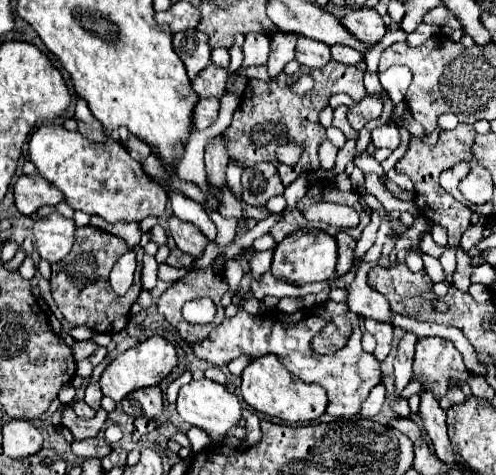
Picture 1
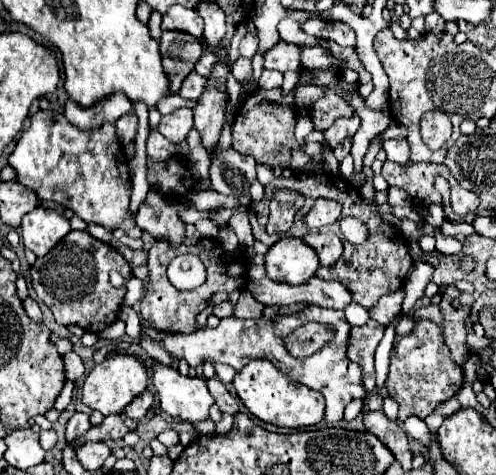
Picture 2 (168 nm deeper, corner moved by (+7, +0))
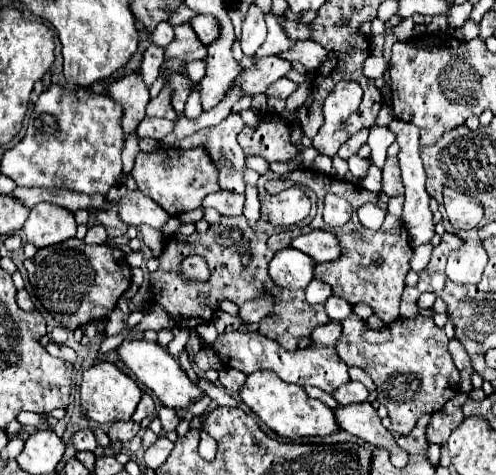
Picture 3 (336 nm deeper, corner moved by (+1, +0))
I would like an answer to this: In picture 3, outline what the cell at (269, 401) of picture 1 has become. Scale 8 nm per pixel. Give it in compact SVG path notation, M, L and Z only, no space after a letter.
M258 371L250 375L240 389L240 401L258 415L258 419L278 433L284 439L300 439L300 437L326 437L336 433L338 425L334 419L334 413L328 405L324 405L318 399L310 399L306 391L300 385L284 383L280 377L268 371Z

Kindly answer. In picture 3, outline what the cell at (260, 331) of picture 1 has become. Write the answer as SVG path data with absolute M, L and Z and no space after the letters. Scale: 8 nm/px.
M330 321L328 325L316 327L316 331L312 333L314 345L304 349L304 351L286 351L276 341L266 339L258 331L246 333L246 335L238 333L238 331L224 333L224 335L220 335L216 339L212 349L216 351L216 355L222 359L222 363L226 367L234 367L234 369L238 369L238 371L242 371L246 375L256 373L256 371L272 371L286 383L314 385L314 387L324 389L326 393L334 393L342 383L350 381L348 367L338 359L336 349L334 349L334 341L338 337L340 337L340 323L338 321Z

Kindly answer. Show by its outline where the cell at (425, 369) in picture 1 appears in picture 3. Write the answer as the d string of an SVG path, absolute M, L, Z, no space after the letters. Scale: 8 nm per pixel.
M352 313L340 325L342 335L336 341L336 353L348 367L356 365L372 377L378 391L376 399L386 405L394 433L410 433L422 415L440 411L458 393L460 375L448 353L448 337L444 329L434 325L432 317L416 315L412 319L396 319L382 329L368 329Z

